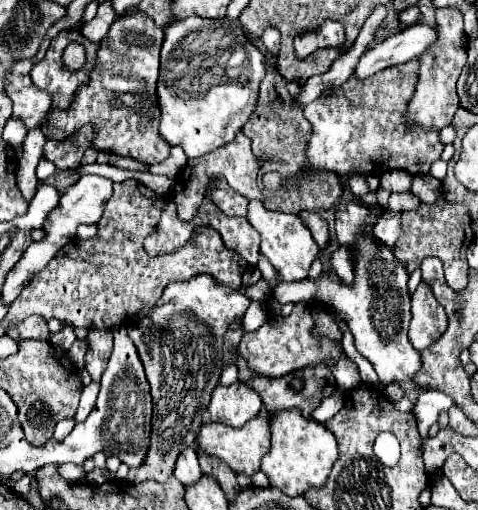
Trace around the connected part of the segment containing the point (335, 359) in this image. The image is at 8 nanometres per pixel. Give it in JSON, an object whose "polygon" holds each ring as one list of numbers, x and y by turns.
{"polygon":[[297,303,289,317,281,321,267,321,263,327,259,327,253,333,245,333,239,351,245,357,247,365,257,373,265,377,281,377,291,371,309,367,309,365,329,365,333,369,333,377,341,391,351,391,355,385,359,385,359,369,355,363,351,363,343,353,339,345,333,345,329,337,313,337,313,315,307,307,307,303]]}

